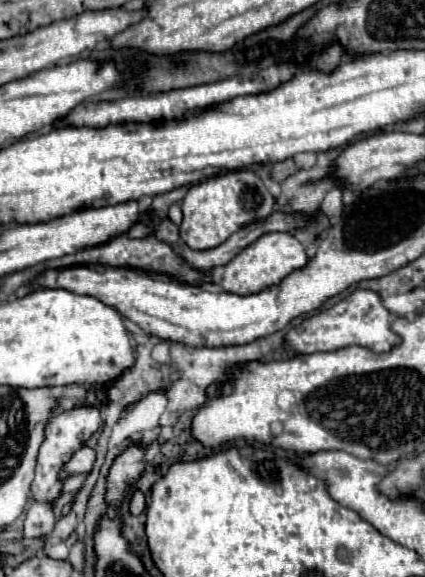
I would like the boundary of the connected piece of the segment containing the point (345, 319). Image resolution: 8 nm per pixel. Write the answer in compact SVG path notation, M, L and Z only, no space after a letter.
M357 289L349 297L335 303L333 307L303 319L297 327L289 329L283 339L283 343L299 355L335 351L335 349L349 347L349 345L359 345L359 347L371 349L375 353L383 353L383 351L389 351L391 347L395 347L399 341L401 339L391 331L389 311L383 307L381 297L373 291L363 291L363 289Z

